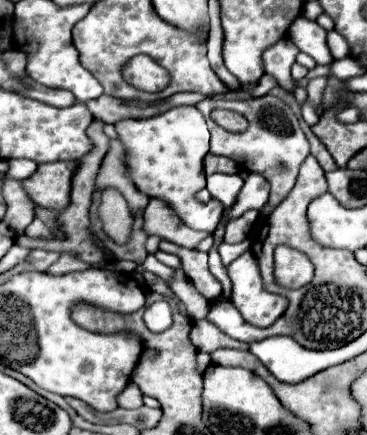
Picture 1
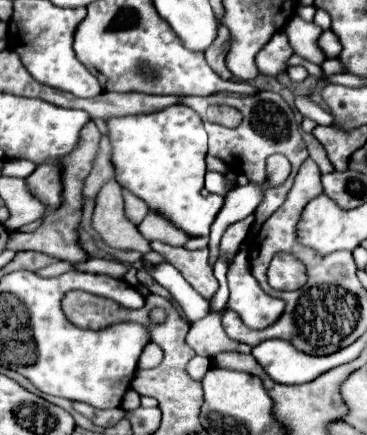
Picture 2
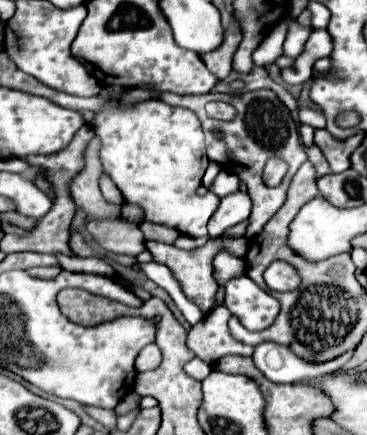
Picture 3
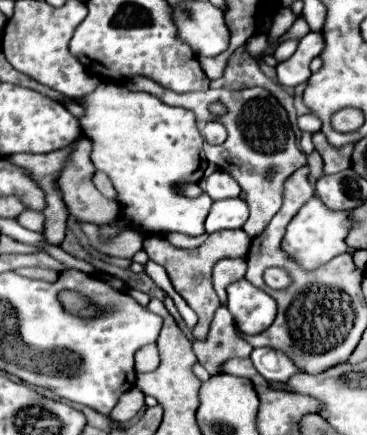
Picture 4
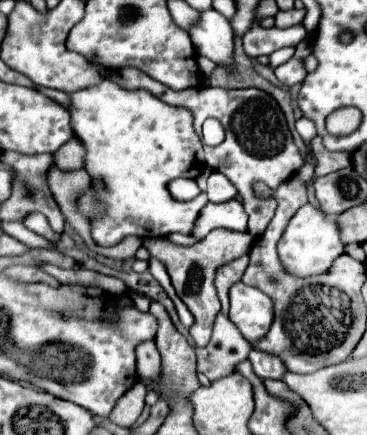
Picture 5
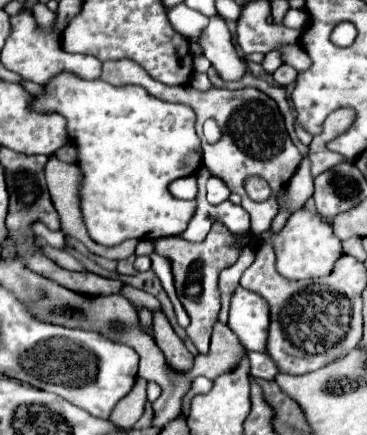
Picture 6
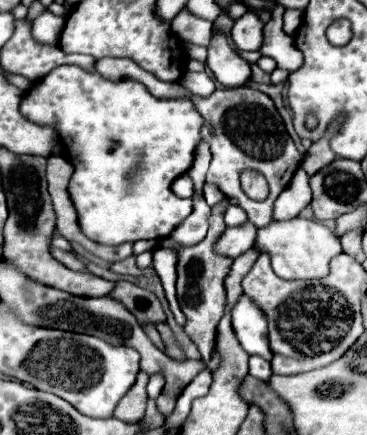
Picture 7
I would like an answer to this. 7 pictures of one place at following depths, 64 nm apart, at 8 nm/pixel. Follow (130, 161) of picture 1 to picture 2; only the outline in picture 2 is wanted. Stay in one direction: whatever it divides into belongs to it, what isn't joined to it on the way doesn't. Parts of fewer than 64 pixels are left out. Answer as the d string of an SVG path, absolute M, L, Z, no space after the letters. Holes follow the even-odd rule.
M182 104L168 106L160 112L150 114L136 114L136 116L122 116L122 118L106 118L108 128L108 140L112 146L110 162L114 168L116 182L130 190L136 198L148 204L148 208L160 216L164 216L168 222L178 226L190 236L208 236L210 224L214 222L218 210L222 208L224 198L218 194L202 196L200 190L204 188L204 174L206 174L206 130L202 126L200 116Z

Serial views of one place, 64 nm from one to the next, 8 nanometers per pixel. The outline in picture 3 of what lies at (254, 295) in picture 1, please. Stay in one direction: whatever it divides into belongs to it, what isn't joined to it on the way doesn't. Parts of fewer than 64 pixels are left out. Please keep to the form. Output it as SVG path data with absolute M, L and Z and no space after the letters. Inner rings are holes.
M246 274L226 284L224 306L240 320L246 330L252 332L268 328L280 312L278 300L260 290Z

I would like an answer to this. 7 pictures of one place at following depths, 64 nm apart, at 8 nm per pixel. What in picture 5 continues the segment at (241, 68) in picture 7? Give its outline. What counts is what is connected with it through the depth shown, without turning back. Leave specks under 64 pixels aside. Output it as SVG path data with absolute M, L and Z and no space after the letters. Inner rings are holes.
M214 8L202 12L200 24L190 30L190 38L198 56L206 56L224 68L234 64L234 30Z

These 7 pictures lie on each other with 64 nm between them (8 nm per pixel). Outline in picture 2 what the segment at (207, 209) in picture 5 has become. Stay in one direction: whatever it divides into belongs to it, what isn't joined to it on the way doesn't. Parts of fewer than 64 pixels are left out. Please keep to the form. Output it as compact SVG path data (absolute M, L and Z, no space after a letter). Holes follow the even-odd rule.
M246 184L246 186L238 186L234 190L230 190L224 198L224 206L218 212L209 234L209 262L213 267L219 255L219 243L224 230L234 224L244 220L248 214L252 214L256 210L256 206L262 200L262 190L256 184Z

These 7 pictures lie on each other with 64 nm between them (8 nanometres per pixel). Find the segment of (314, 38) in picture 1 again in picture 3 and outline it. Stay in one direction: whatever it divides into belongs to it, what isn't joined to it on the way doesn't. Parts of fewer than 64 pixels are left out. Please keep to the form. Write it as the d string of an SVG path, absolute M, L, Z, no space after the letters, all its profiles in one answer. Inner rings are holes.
M290 18L290 28L288 28L288 36L286 36L282 54L290 56L290 58L296 58L302 52L302 46L308 40L310 32L312 32L312 28L302 28L302 26L296 24L294 18Z

